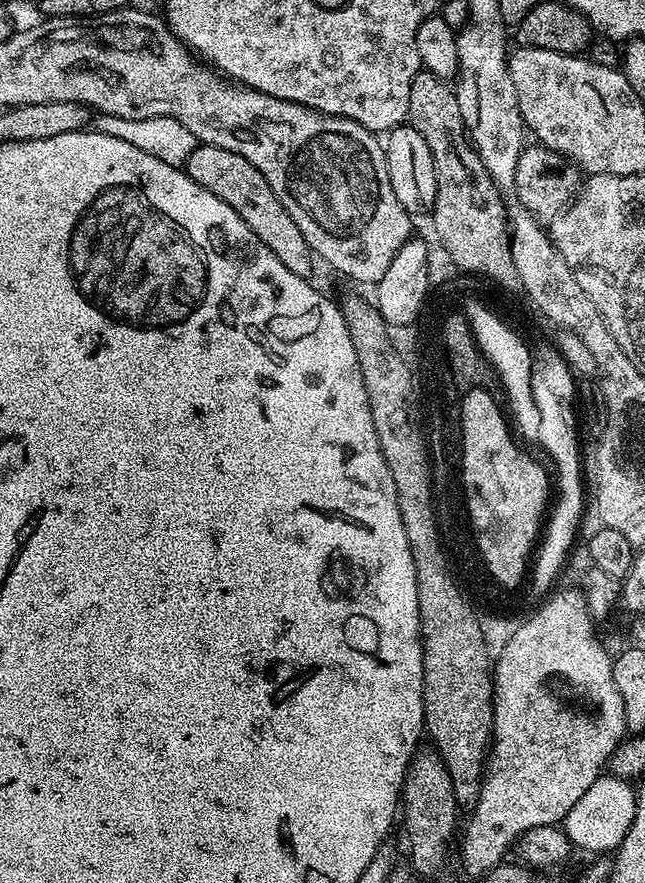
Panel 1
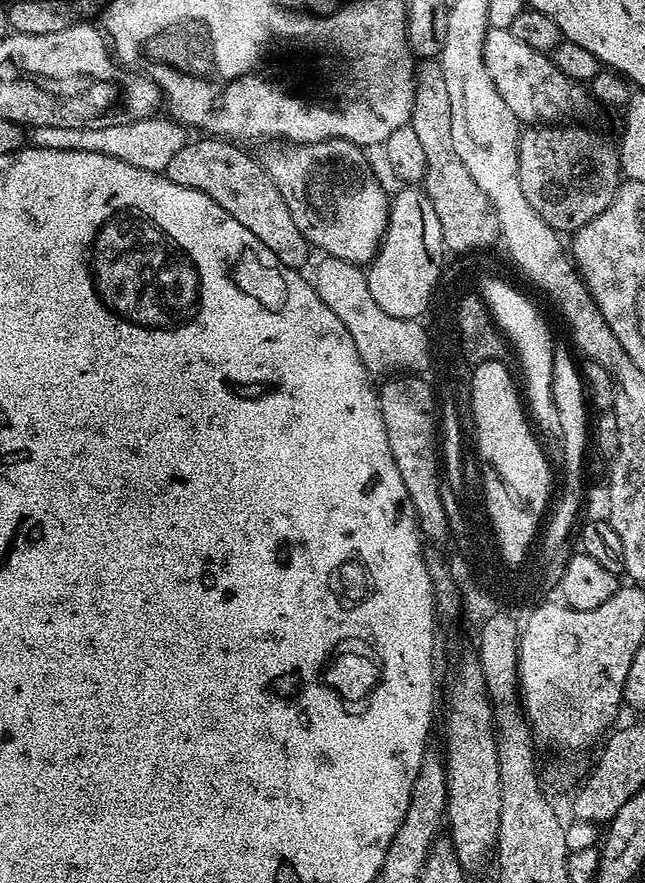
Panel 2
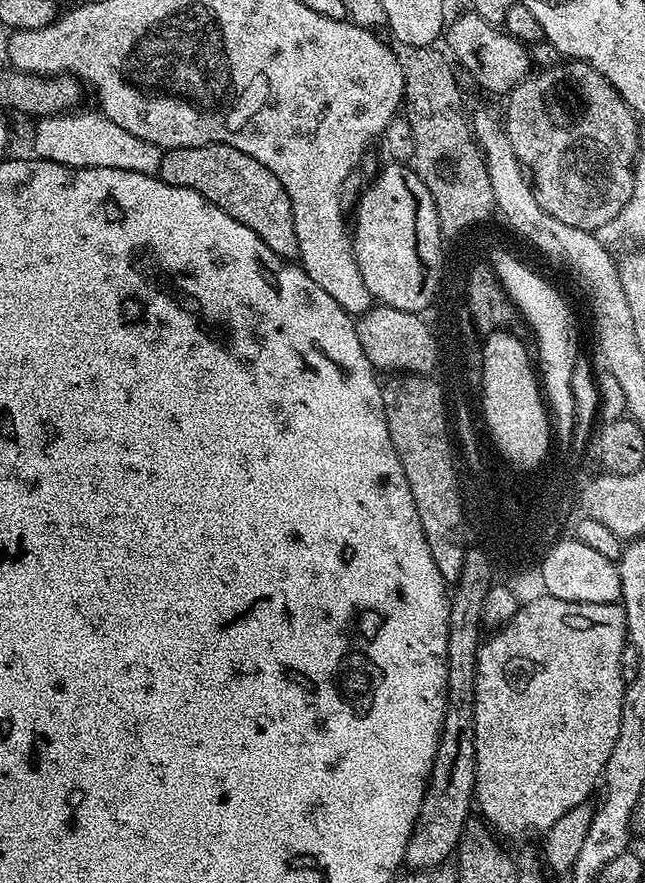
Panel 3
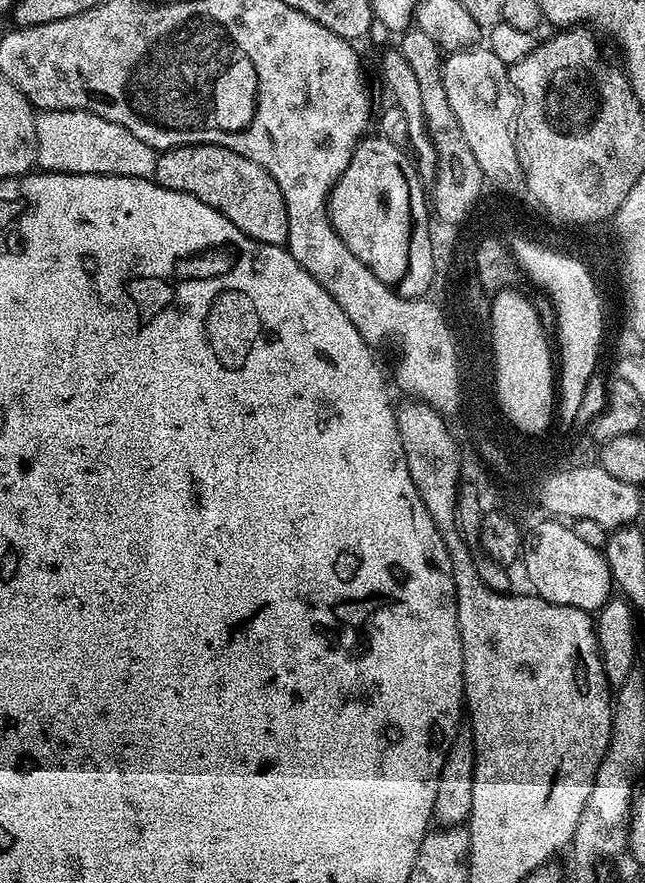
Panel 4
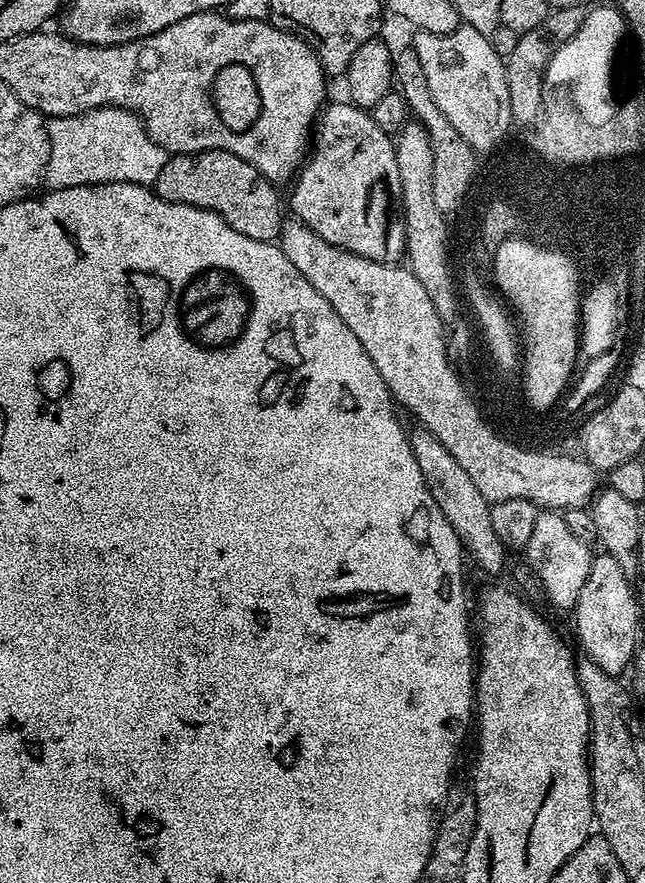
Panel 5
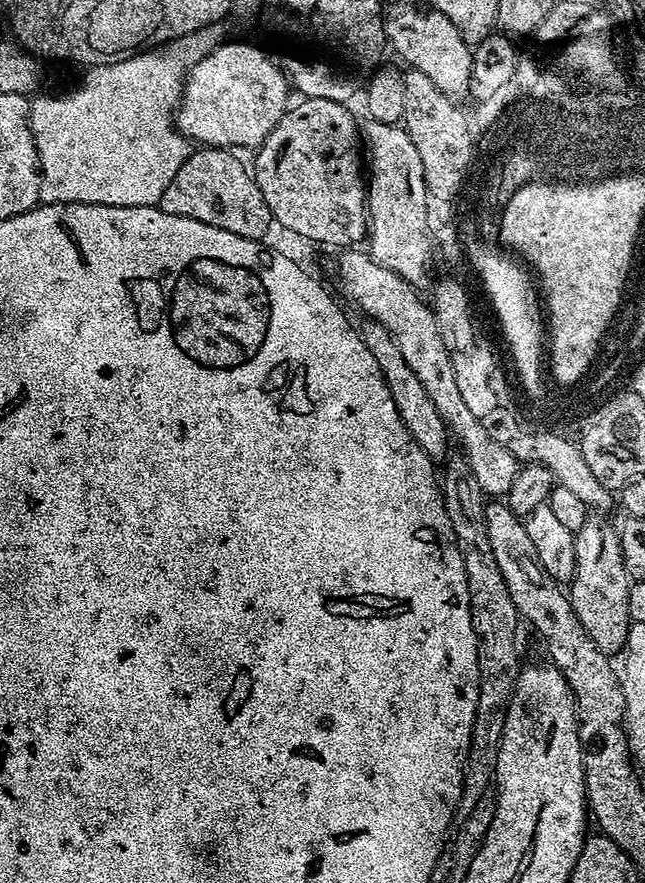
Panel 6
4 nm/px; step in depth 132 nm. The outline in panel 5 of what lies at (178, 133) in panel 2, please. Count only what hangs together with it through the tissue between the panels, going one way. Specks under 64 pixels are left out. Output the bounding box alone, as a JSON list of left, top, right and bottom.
[46,108,170,186]

